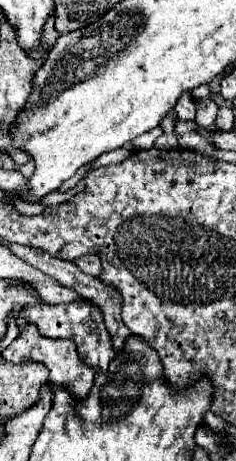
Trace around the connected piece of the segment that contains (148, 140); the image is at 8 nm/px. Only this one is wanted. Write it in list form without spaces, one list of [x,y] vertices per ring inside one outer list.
[[[157,126],[157,128],[153,128],[153,130],[145,132],[145,134],[141,134],[137,140],[133,140],[135,150],[149,150],[149,148],[153,148],[153,146],[155,146],[155,140],[157,140],[161,134],[163,134],[163,128],[161,128],[161,126]]]

